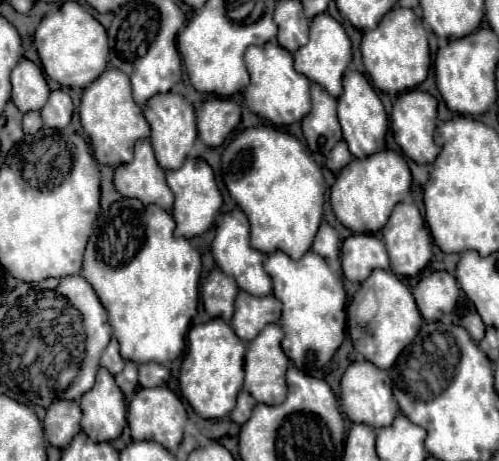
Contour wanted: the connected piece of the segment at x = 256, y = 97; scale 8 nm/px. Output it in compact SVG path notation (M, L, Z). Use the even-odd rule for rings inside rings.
M269 41L263 47L249 47L245 51L245 63L251 75L251 83L243 95L247 107L255 115L271 121L273 125L291 125L295 121L301 121L303 115L311 111L311 81L293 69L293 55L289 51L279 47L275 41Z

